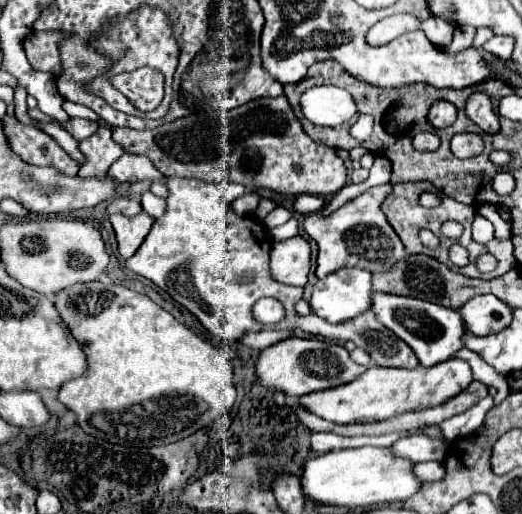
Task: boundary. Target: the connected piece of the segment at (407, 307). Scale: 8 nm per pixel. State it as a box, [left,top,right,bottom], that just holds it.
[370,292,466,368]

